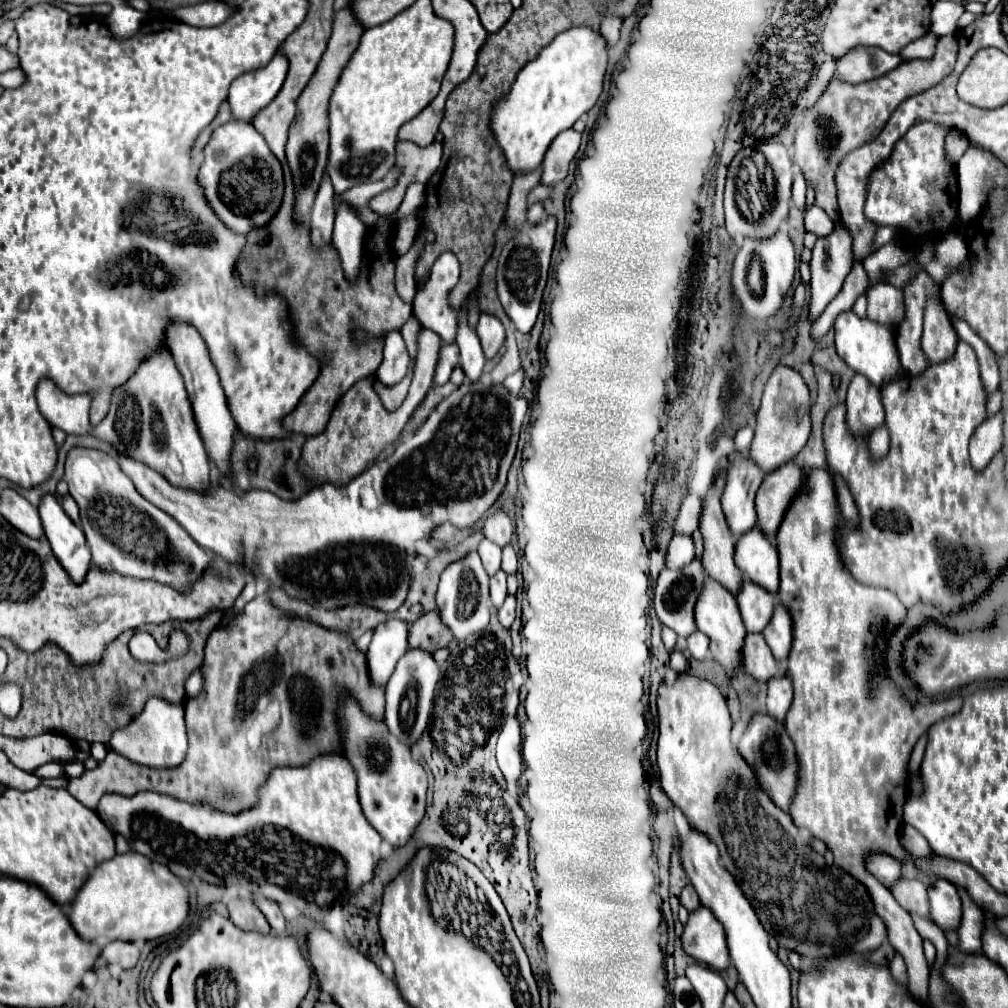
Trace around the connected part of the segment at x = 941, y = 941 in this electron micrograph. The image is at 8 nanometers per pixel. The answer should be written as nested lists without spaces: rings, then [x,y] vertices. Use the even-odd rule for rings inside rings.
[[[910,912],[910,916],[912,916],[912,920],[914,920],[914,926],[916,926],[918,934],[920,934],[924,940],[930,940],[930,942],[936,946],[936,950],[938,950],[938,954],[936,954],[936,964],[942,966],[942,960],[944,960],[944,956],[946,956],[946,946],[948,946],[946,938],[944,938],[944,932],[942,932],[932,920],[928,920],[928,918],[924,918],[924,916],[918,916],[918,914],[914,914],[914,912]]]

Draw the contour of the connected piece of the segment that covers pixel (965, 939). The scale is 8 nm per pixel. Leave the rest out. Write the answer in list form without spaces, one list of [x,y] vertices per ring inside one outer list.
[[[956,886],[958,896],[962,900],[962,922],[958,926],[958,948],[962,952],[970,952],[970,954],[978,954],[982,952],[982,944],[980,944],[980,934],[982,934],[982,920],[984,914],[982,910],[972,902],[970,894]]]

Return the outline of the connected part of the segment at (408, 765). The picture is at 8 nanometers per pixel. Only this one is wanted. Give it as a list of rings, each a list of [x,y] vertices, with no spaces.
[[[344,698],[344,706],[338,710],[338,720],[344,734],[344,754],[358,774],[364,816],[390,846],[404,846],[424,818],[428,790],[424,768],[412,760],[408,746],[392,738],[384,720],[364,716],[352,698]]]

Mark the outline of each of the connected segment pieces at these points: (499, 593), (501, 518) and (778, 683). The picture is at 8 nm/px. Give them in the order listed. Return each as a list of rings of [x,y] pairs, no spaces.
[[[500,570],[496,576],[490,578],[490,600],[494,608],[500,608],[506,598],[506,574]]]
[[[506,512],[494,514],[484,524],[484,538],[488,538],[490,542],[496,542],[500,548],[510,544],[512,532],[514,532],[514,526],[512,526],[512,520]]]
[[[788,676],[772,678],[768,682],[768,716],[776,718],[776,722],[786,720],[786,712],[792,704],[792,682]]]

